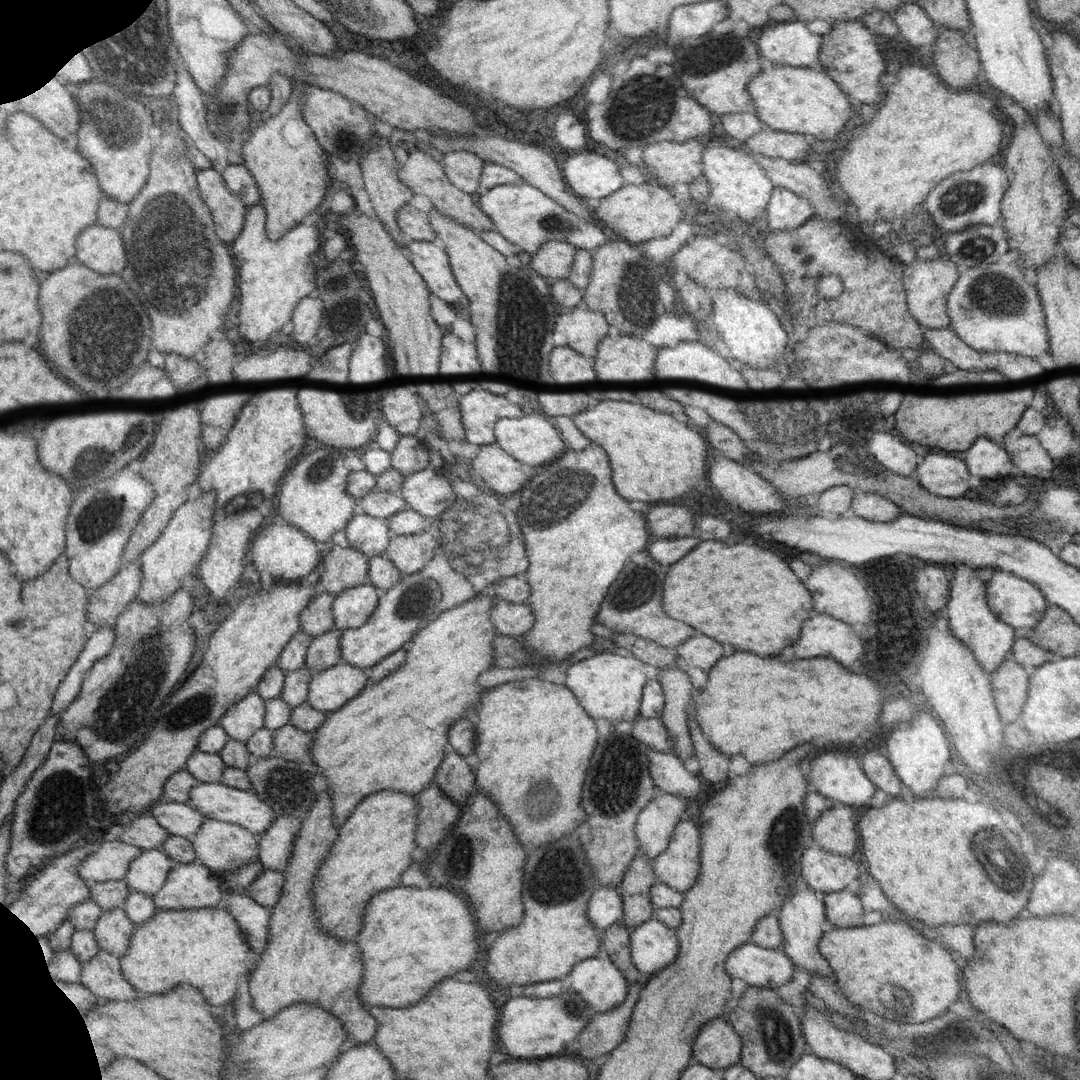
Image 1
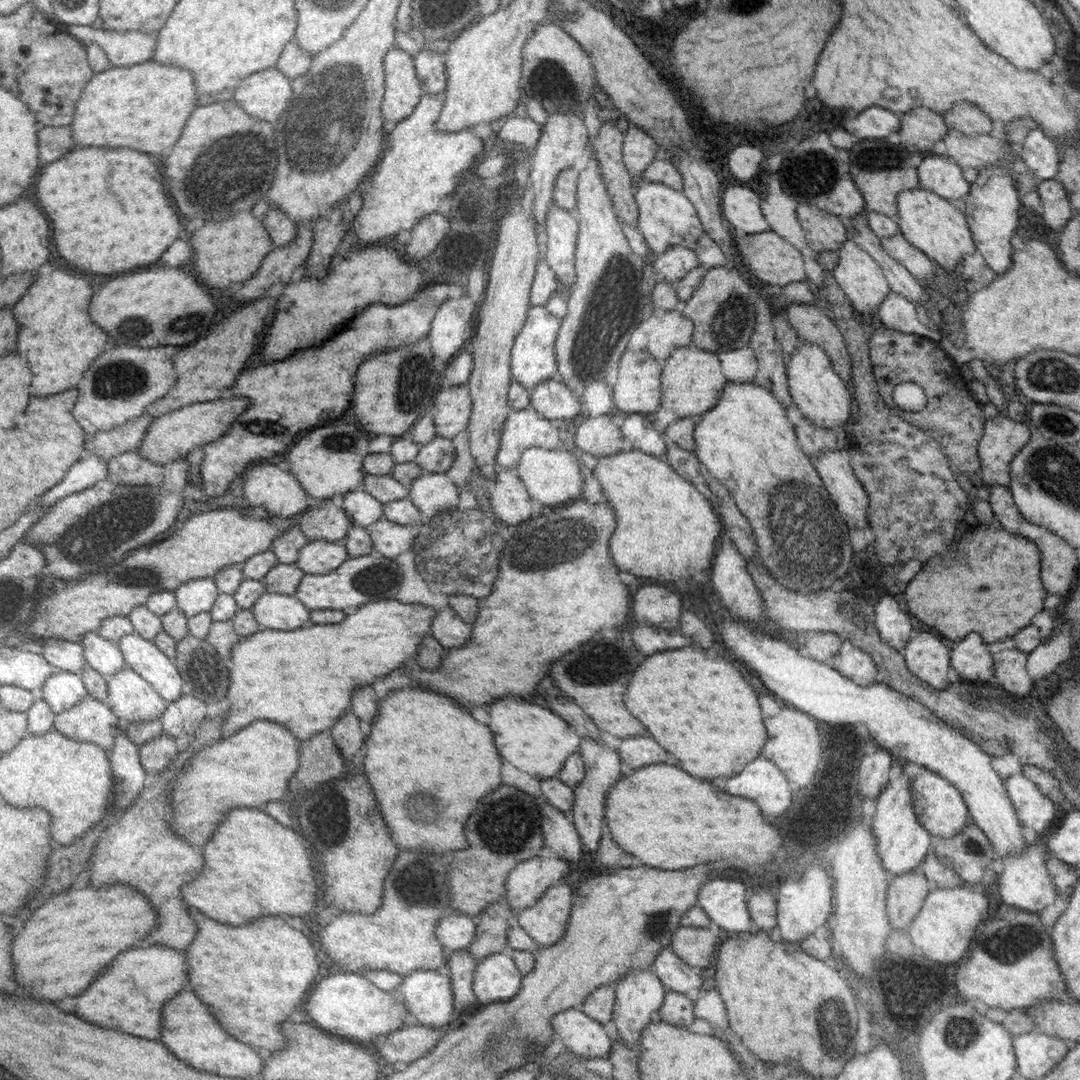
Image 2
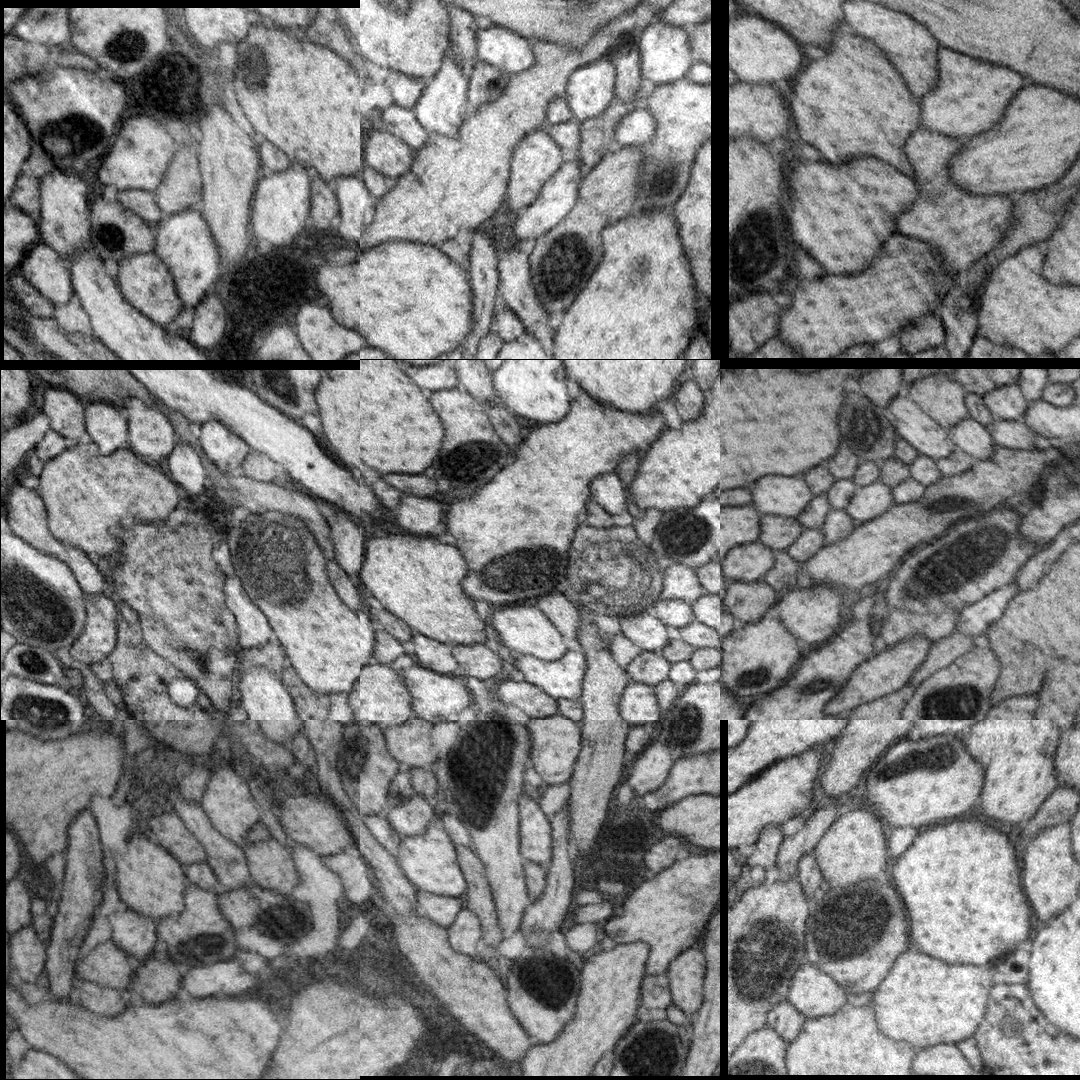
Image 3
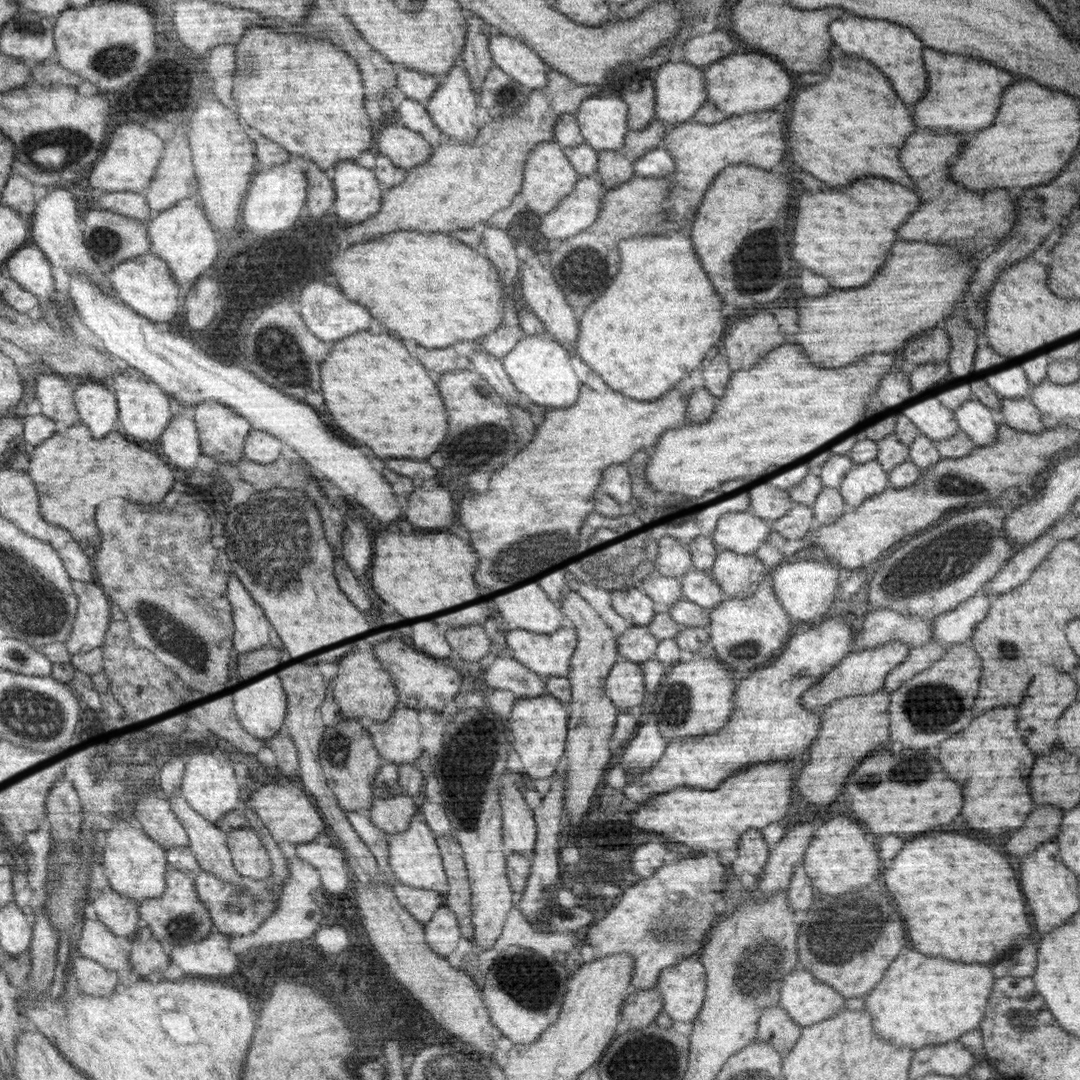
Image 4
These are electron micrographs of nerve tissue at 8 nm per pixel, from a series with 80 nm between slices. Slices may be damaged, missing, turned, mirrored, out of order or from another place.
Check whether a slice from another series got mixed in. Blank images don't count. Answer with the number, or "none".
none

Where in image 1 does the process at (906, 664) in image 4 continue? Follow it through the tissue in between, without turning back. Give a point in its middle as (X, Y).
(106, 602)

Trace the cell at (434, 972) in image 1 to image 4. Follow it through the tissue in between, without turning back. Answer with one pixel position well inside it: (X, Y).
(844, 235)

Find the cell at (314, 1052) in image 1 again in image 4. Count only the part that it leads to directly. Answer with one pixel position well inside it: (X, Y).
(1037, 131)

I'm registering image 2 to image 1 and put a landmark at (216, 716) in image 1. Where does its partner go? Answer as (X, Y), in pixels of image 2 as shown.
(170, 587)

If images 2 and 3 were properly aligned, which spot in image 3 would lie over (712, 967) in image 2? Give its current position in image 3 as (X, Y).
(367, 130)

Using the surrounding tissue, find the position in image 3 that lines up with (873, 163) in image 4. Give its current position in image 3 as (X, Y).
(885, 151)

